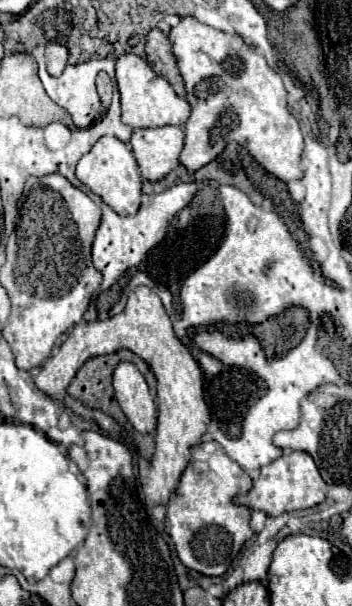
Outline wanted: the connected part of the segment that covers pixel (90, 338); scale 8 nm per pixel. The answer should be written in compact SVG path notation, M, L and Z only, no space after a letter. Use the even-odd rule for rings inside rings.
M146 286L136 288L128 296L128 304L124 312L114 318L96 320L96 322L80 322L70 332L68 340L60 346L58 354L48 358L40 372L36 374L36 386L46 392L50 398L58 398L64 402L74 414L92 420L92 410L86 406L78 406L66 394L70 380L76 376L80 366L100 354L112 354L118 350L128 349L140 358L144 358L156 380L158 380L158 434L156 434L156 452L148 464L148 468L140 468L140 484L146 498L168 498L174 494L184 468L190 462L190 448L202 442L206 428L210 424L210 410L204 402L202 394L202 372L198 362L190 356L188 348L176 338L172 330L172 322L160 302L160 298Z

